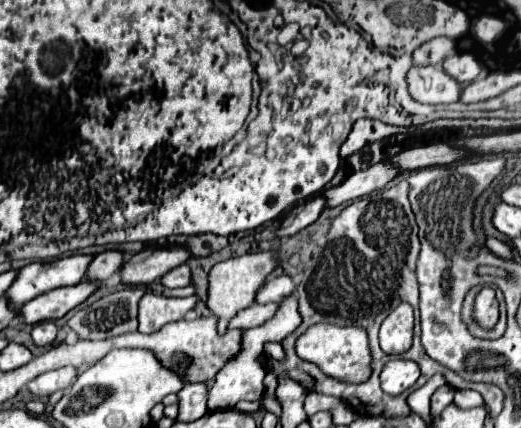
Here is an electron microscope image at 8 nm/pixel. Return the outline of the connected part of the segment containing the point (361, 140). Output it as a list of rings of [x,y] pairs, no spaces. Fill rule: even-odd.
[[[360,118],[360,120],[356,120],[356,122],[354,122],[350,136],[348,136],[348,138],[346,138],[346,142],[342,144],[342,148],[340,148],[340,156],[342,156],[342,158],[346,158],[346,156],[354,154],[356,150],[364,148],[366,144],[378,142],[378,140],[388,138],[388,136],[398,134],[398,132],[404,132],[404,128],[390,126],[390,124],[384,124],[384,122],[380,122],[380,120]]]

